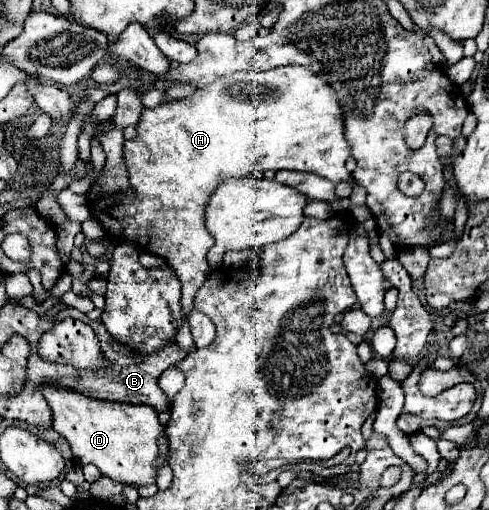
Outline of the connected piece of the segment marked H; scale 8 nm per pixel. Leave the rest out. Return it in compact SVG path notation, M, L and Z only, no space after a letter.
M280 66L280 68L272 68L266 72L234 72L228 76L222 76L218 80L214 80L212 84L198 88L192 96L188 98L180 98L180 100L170 100L170 102L160 102L156 108L144 108L140 120L136 122L136 138L126 140L124 142L124 164L128 170L128 178L130 178L130 188L126 192L112 192L112 194L104 194L96 200L90 200L90 212L92 218L96 218L100 222L100 226L104 228L104 238L112 240L114 244L120 242L132 242L136 246L140 246L140 250L156 254L160 258L164 258L164 262L176 272L176 276L180 278L182 284L182 308L184 314L188 316L190 308L192 308L192 300L196 290L202 286L202 282L208 278L210 274L210 266L206 262L206 252L212 248L214 240L210 238L210 234L206 234L206 228L202 226L202 218L204 218L204 206L210 198L210 194L214 192L214 186L222 180L222 178L244 178L250 176L252 172L266 172L266 170L302 170L302 172L314 172L318 176L324 176L332 182L350 182L352 184L352 194L350 194L350 204L364 204L366 202L366 190L354 180L354 176L344 168L346 158L350 156L350 146L344 140L344 130L342 130L342 108L336 100L334 90L322 82L312 70L304 68L304 66Z

